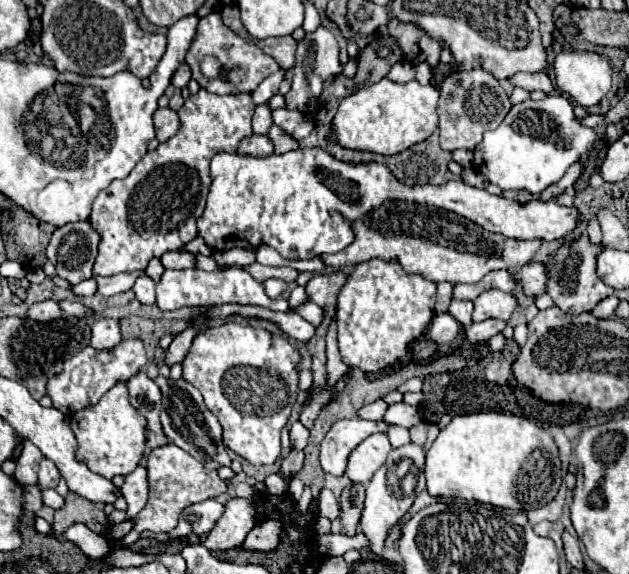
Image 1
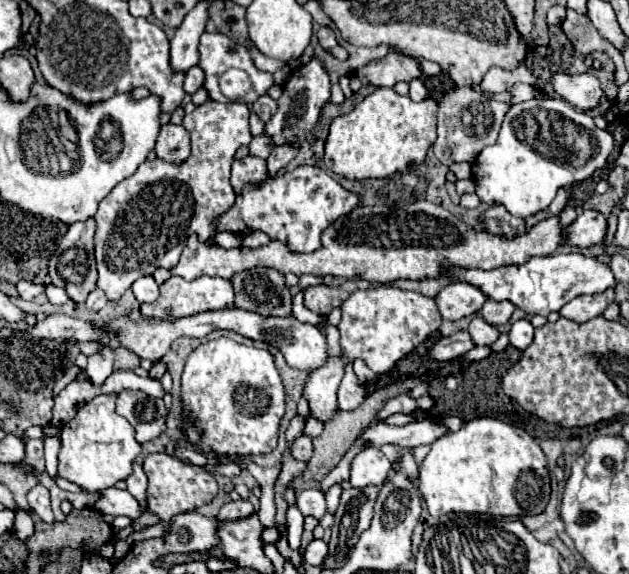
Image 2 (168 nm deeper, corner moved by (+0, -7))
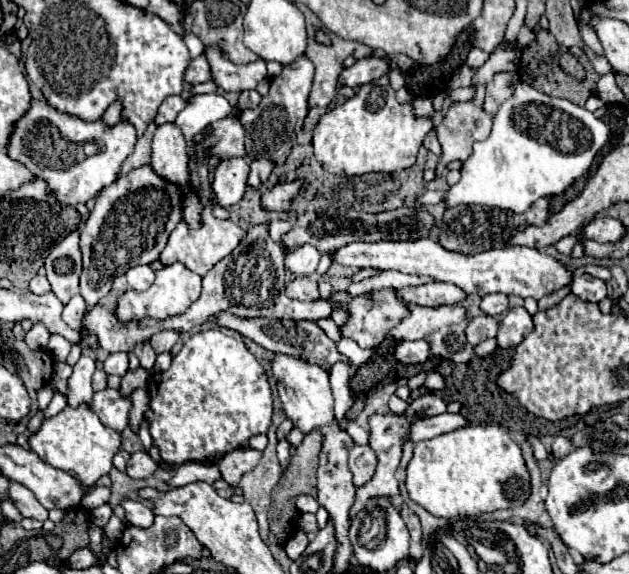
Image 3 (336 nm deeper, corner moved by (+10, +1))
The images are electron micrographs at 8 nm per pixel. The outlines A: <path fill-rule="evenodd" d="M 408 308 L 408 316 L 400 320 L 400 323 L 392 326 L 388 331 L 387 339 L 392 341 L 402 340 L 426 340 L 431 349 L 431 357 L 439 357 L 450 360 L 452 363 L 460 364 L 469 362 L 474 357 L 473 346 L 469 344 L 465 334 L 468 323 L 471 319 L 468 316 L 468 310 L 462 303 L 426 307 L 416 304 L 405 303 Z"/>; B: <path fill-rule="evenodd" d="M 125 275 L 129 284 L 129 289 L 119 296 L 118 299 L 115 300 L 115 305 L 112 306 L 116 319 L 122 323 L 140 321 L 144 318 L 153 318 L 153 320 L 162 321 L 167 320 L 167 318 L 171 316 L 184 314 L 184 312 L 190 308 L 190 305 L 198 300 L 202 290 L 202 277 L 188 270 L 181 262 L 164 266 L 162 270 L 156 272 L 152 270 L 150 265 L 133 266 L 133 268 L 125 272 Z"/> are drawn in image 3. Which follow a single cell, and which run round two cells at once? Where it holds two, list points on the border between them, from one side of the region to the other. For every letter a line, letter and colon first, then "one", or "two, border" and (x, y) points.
A: one
B: two, border (155, 272), (151, 284), (143, 290), (129, 289)

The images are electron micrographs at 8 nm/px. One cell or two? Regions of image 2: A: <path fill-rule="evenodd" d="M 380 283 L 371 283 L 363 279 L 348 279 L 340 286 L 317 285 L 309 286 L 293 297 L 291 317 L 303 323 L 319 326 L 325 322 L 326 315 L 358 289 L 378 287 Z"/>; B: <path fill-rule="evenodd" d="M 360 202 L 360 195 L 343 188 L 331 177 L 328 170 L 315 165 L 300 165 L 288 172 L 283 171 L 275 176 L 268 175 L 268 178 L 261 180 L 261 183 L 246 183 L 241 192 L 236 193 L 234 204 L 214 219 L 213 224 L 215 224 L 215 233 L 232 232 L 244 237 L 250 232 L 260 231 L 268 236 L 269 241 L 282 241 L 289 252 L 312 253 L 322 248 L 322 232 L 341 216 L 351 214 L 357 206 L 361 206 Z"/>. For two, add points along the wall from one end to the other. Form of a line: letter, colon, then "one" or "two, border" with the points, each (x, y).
A: two, border (303, 291), (303, 303), (310, 310), (325, 316)
B: one

